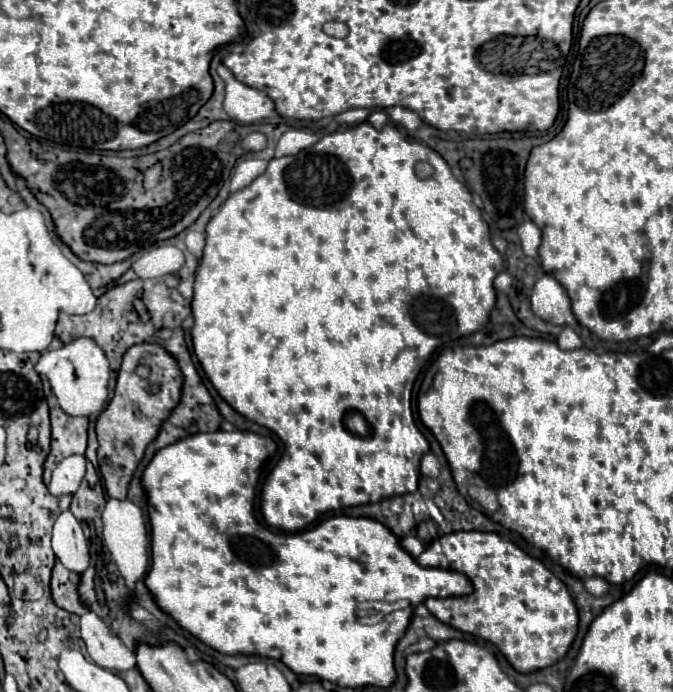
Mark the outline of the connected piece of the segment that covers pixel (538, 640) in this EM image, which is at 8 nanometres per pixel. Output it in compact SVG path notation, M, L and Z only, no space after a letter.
M458 531L440 537L440 541L450 569L468 575L474 591L464 597L428 599L424 605L436 619L494 643L520 673L554 665L568 653L578 633L578 609L566 585L542 561L496 533Z

